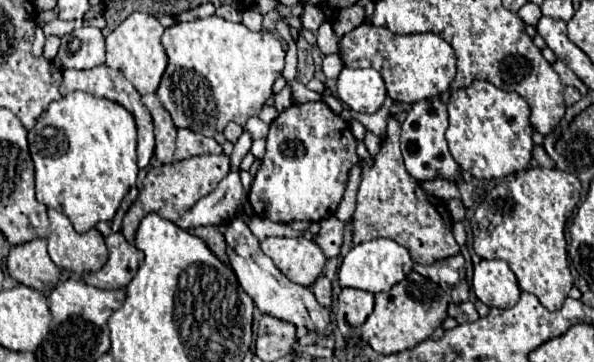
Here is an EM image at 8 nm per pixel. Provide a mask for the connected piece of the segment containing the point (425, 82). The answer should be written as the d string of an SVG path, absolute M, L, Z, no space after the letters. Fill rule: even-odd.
M361 24L339 42L339 56L347 68L375 68L381 72L387 94L405 106L419 100L439 98L451 90L451 82L457 74L457 58L453 48L437 34L407 34L399 36L387 28L377 28L373 24ZM345 54L345 58L343 58Z

